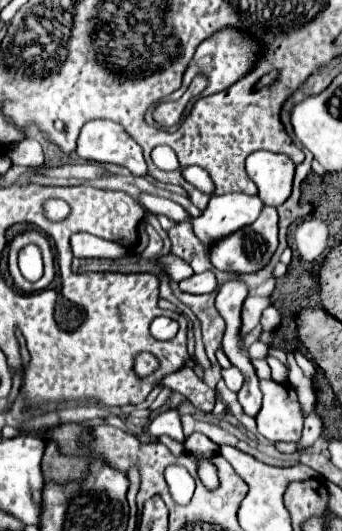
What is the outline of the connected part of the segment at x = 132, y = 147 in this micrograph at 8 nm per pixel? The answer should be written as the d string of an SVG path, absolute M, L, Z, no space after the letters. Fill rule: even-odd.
M89 120L83 128L81 134L77 138L77 156L83 160L91 160L91 162L113 162L119 166L125 166L131 170L131 174L135 176L145 176L147 174L147 164L143 158L143 150L141 146L125 132L125 128L117 122L109 122L109 120Z

